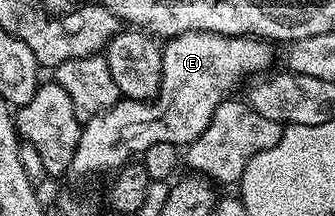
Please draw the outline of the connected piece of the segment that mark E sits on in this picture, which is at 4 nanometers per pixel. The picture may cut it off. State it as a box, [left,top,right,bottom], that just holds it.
[70,31,275,177]

